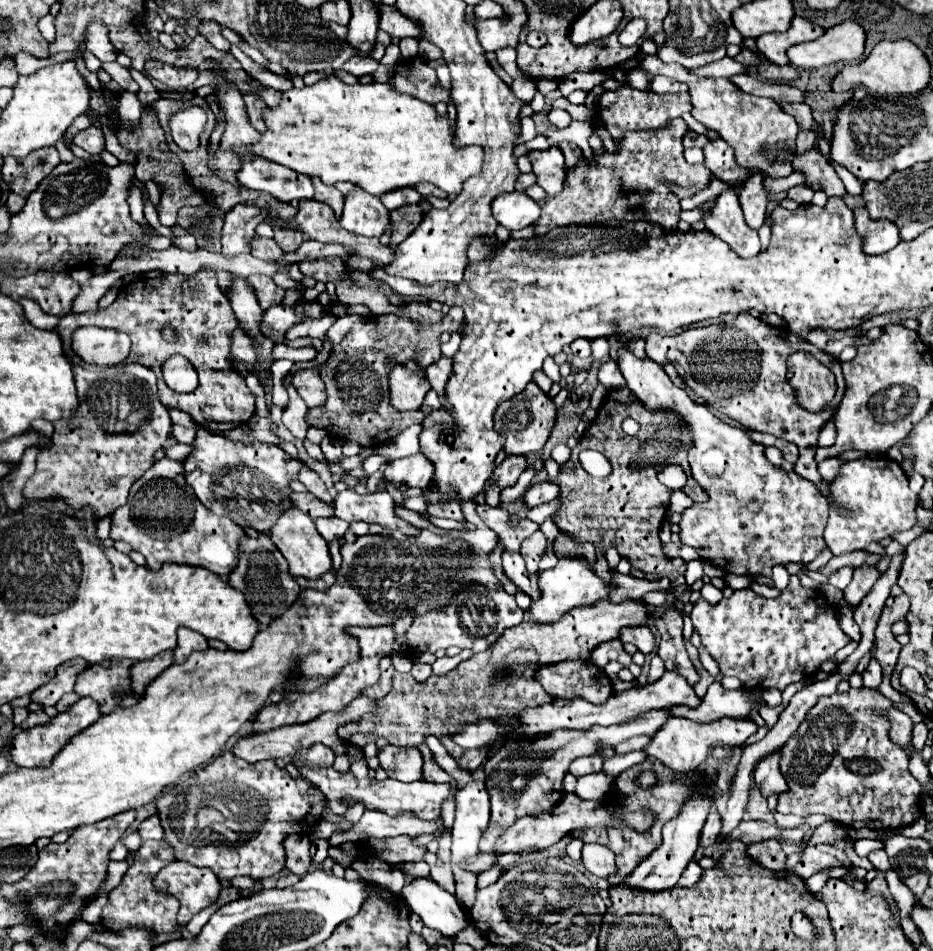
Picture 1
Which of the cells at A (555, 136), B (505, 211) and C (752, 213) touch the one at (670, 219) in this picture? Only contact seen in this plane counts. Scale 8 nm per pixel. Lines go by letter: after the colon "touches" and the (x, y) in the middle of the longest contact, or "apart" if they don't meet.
A: touches (587, 158)
B: touches (540, 211)
C: apart

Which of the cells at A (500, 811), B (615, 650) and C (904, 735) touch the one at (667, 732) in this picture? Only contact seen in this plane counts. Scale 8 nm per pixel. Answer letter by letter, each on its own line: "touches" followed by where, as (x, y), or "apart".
A: touches (661, 725)
B: apart
C: apart

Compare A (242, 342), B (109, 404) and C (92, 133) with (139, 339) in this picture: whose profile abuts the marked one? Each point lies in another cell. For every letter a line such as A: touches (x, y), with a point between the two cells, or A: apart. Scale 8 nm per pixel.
A: touches (230, 343)
B: touches (156, 388)
C: apart

